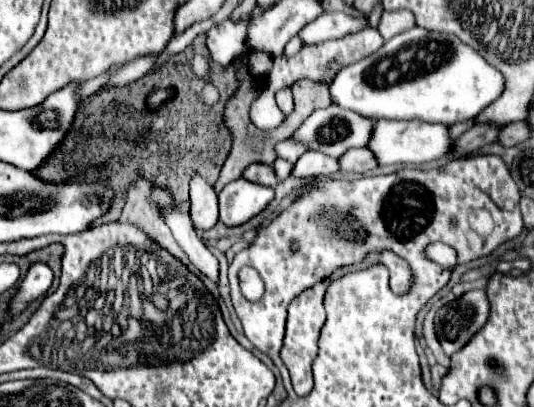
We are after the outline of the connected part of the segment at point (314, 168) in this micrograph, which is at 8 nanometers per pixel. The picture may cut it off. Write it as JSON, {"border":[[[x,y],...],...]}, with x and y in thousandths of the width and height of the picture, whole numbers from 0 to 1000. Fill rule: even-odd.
{"border":[[[579,369],[556,393],[545,428],[560,437],[594,437],[594,432],[620,432],[627,423],[635,423],[631,388],[620,388],[597,369]]]}

